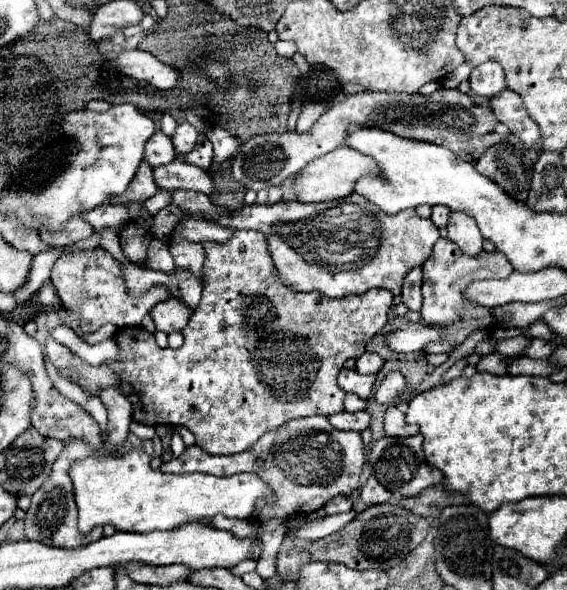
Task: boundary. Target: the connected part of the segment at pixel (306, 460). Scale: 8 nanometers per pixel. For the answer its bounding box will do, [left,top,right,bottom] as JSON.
[161,416,365,518]

